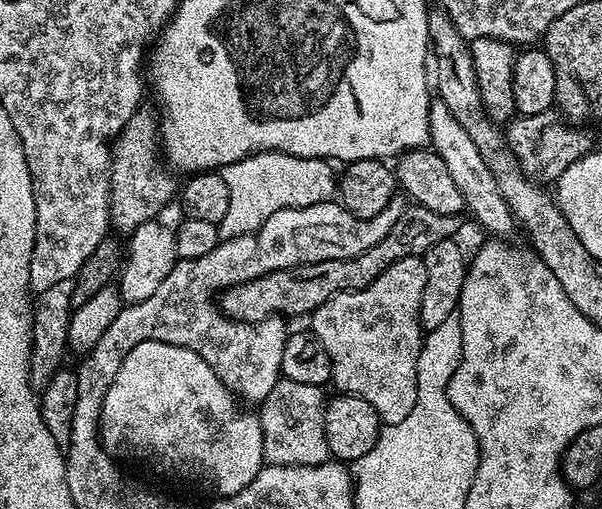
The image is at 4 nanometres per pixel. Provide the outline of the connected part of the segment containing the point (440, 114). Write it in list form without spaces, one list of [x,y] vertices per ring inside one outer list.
[[[434,98],[430,101],[430,139],[429,147],[440,158],[444,158],[444,166],[448,166],[448,174],[452,174],[452,182],[460,189],[460,194],[464,194],[466,203],[465,211],[474,215],[474,220],[483,228],[490,232],[491,237],[502,238],[505,232],[515,231],[516,221],[508,202],[504,202],[504,194],[500,194],[500,186],[492,174],[492,170],[484,162],[480,150],[468,138],[468,130],[452,118],[452,110],[444,106],[444,102]]]

